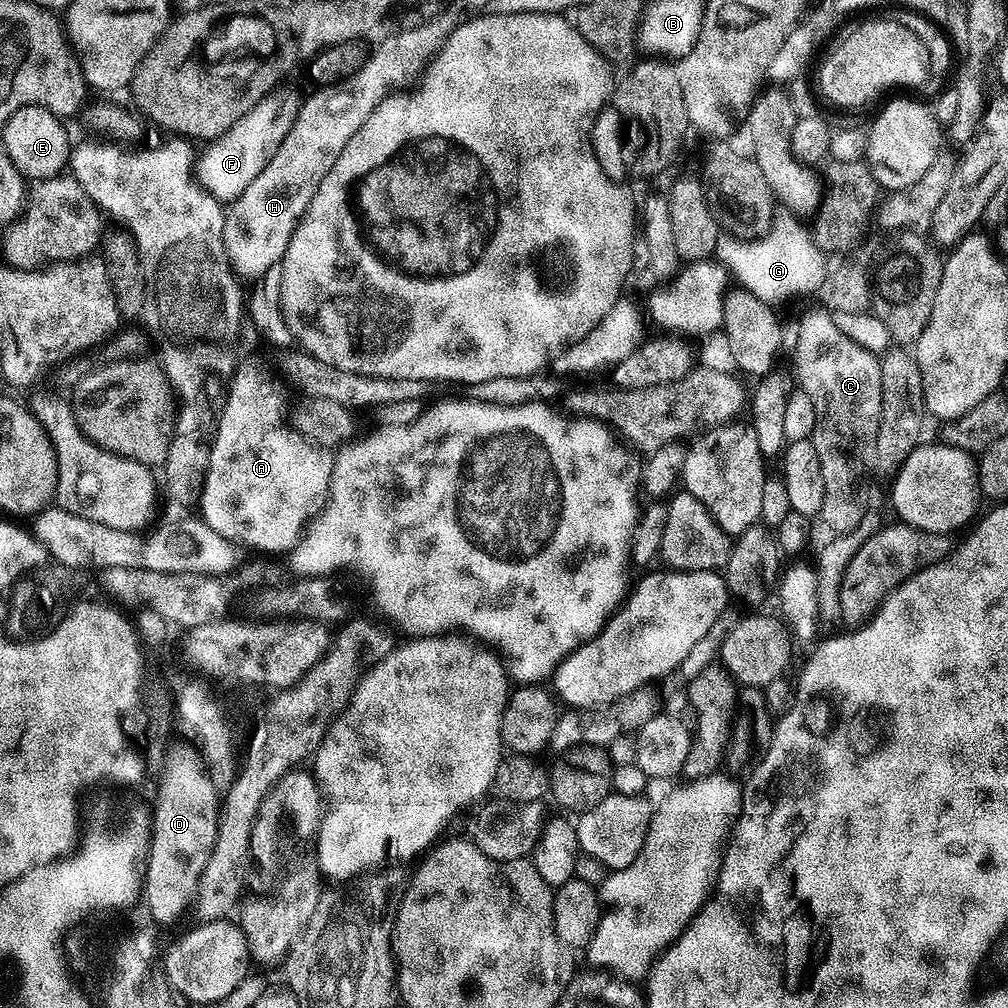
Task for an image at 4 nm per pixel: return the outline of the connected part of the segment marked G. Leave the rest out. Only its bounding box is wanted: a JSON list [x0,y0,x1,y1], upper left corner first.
[715,210,830,302]

